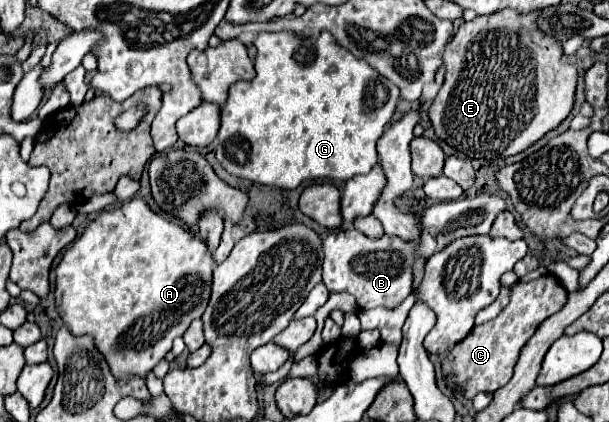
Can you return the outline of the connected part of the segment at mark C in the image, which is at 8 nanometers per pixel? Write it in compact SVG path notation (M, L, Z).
M547 274L531 282L515 282L511 286L509 304L499 312L497 318L473 328L471 334L461 344L457 344L443 360L443 370L455 374L455 380L463 384L467 398L505 386L513 376L513 366L517 364L519 352L525 342L535 334L539 322L563 308L565 300L567 292L555 276Z

